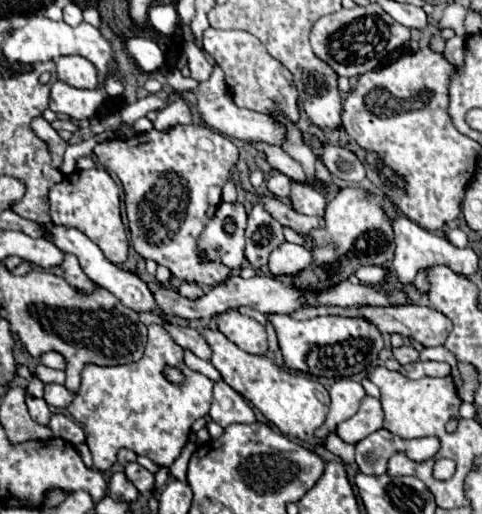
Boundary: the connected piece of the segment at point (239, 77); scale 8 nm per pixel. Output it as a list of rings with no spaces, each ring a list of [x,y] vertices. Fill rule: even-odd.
[[[209,26],[203,32],[203,48],[223,68],[223,72],[227,76],[227,86],[229,86],[237,106],[245,108],[245,96],[249,96],[253,100],[255,108],[261,112],[269,112],[269,110],[279,108],[293,122],[299,120],[297,88],[293,84],[291,72],[279,60],[275,60],[253,34],[239,32],[239,30],[225,32],[225,30],[217,30],[217,28]]]

